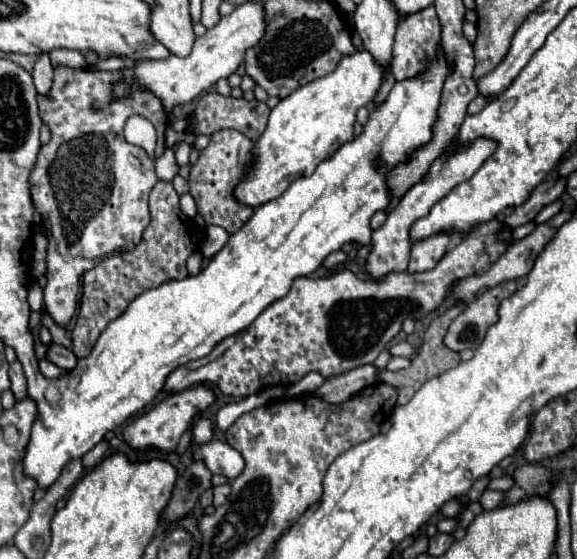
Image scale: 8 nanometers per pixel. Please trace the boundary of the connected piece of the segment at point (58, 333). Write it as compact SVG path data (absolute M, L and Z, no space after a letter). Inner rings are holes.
M42 310L42 324L50 330L52 340L54 340L56 344L62 344L62 346L66 346L66 348L70 348L70 346L72 346L70 338L66 336L66 330L64 330L64 328L60 328L58 324L54 324L54 322L52 322L52 318L50 318L50 314L48 314L46 310Z

